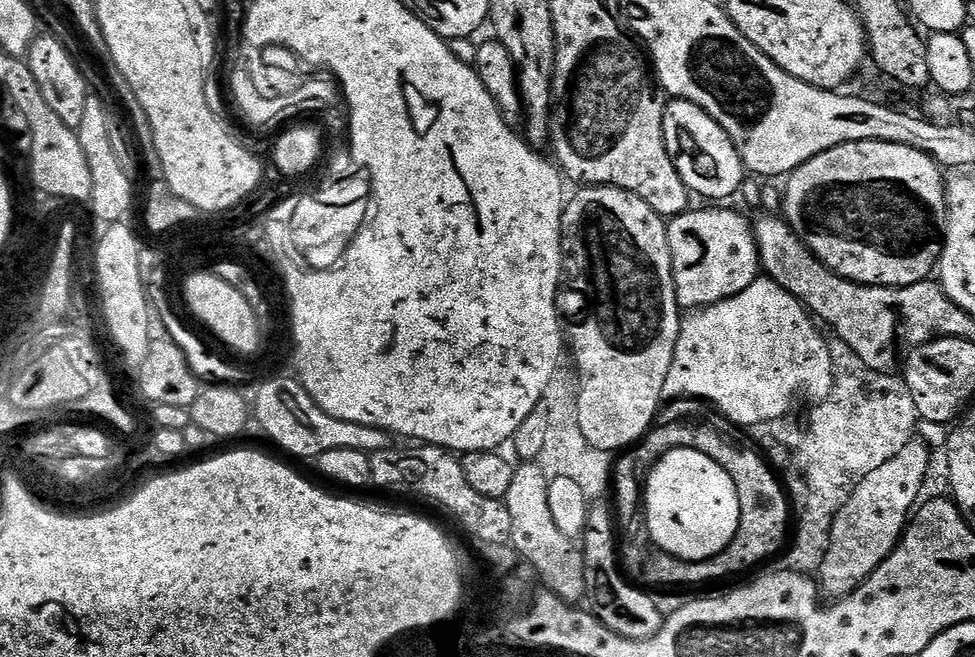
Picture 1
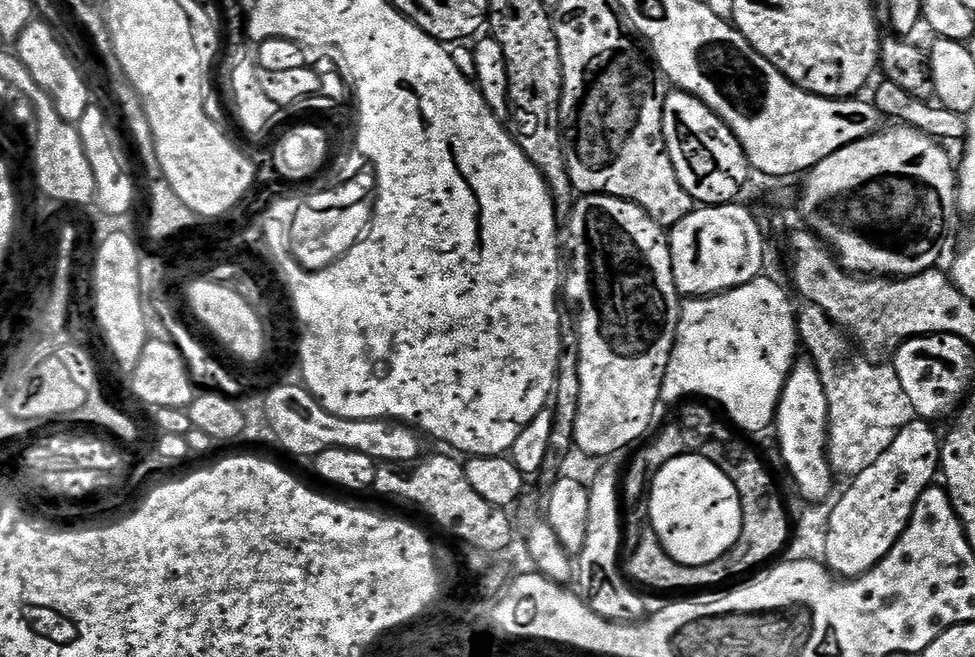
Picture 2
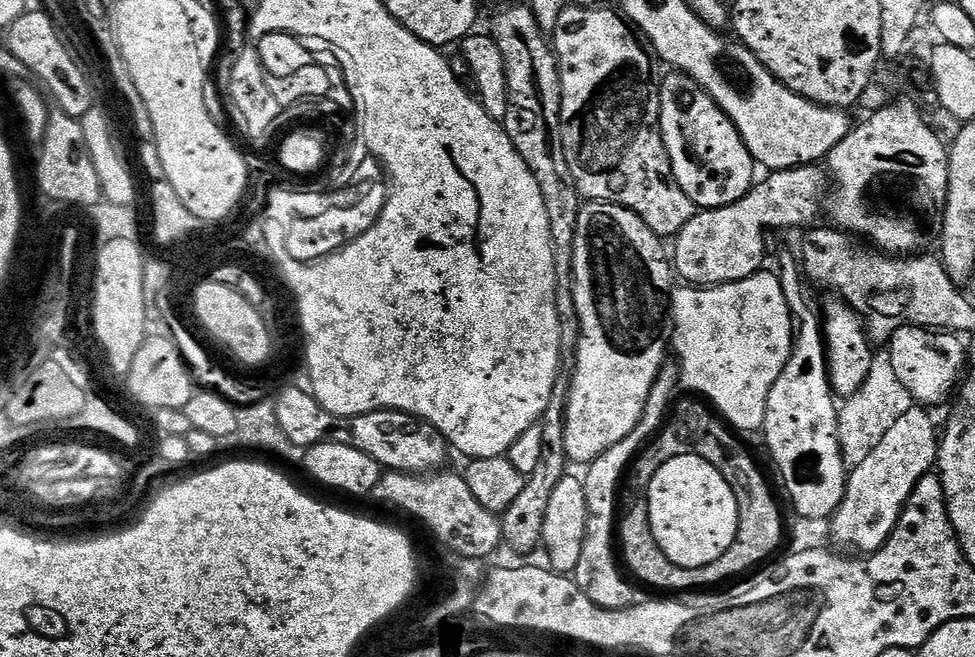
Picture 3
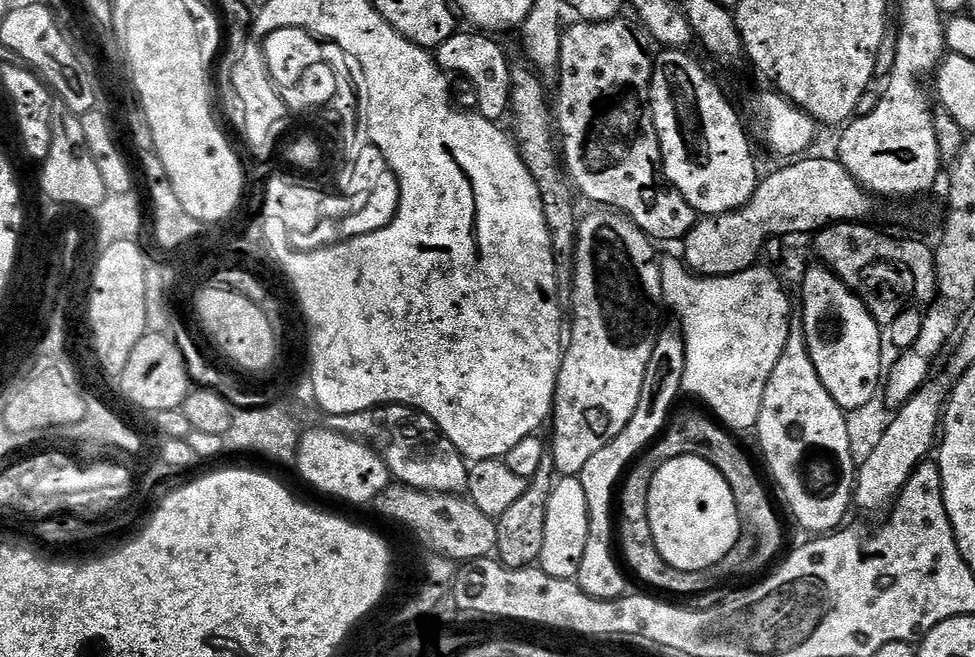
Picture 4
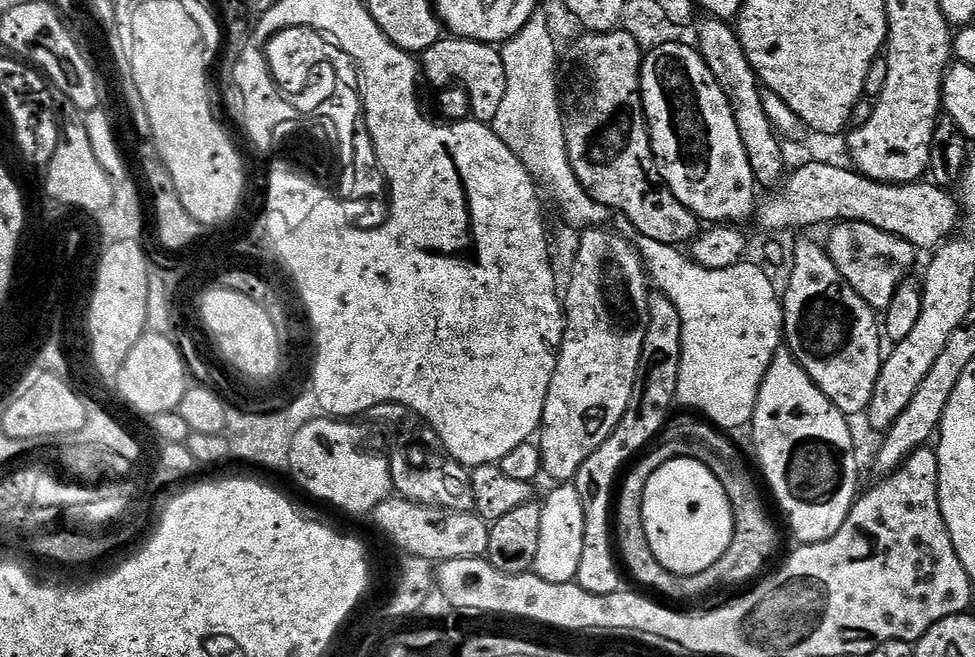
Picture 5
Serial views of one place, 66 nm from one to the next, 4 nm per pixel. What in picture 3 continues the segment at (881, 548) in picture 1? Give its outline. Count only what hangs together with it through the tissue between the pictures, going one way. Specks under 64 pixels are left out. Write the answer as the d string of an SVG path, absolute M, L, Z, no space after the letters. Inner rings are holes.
M913 406L894 422L873 453L851 469L843 501L830 520L832 534L840 545L846 547L843 549L858 549L862 554L878 551L896 529L914 486L937 465L940 434L927 412L923 407Z

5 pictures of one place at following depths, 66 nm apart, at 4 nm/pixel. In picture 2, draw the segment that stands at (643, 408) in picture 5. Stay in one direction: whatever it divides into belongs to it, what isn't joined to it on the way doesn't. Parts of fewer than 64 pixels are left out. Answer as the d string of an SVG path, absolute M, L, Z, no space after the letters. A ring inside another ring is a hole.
M604 462L600 464L600 472L594 478L588 490L590 498L590 518L586 521L586 546L578 553L578 580L580 578L579 591L584 601L592 607L594 614L598 614L607 620L613 620L619 624L634 624L637 620L645 619L644 600L641 593L626 579L622 571L622 552L620 556L620 504L622 505L622 468L616 462Z

